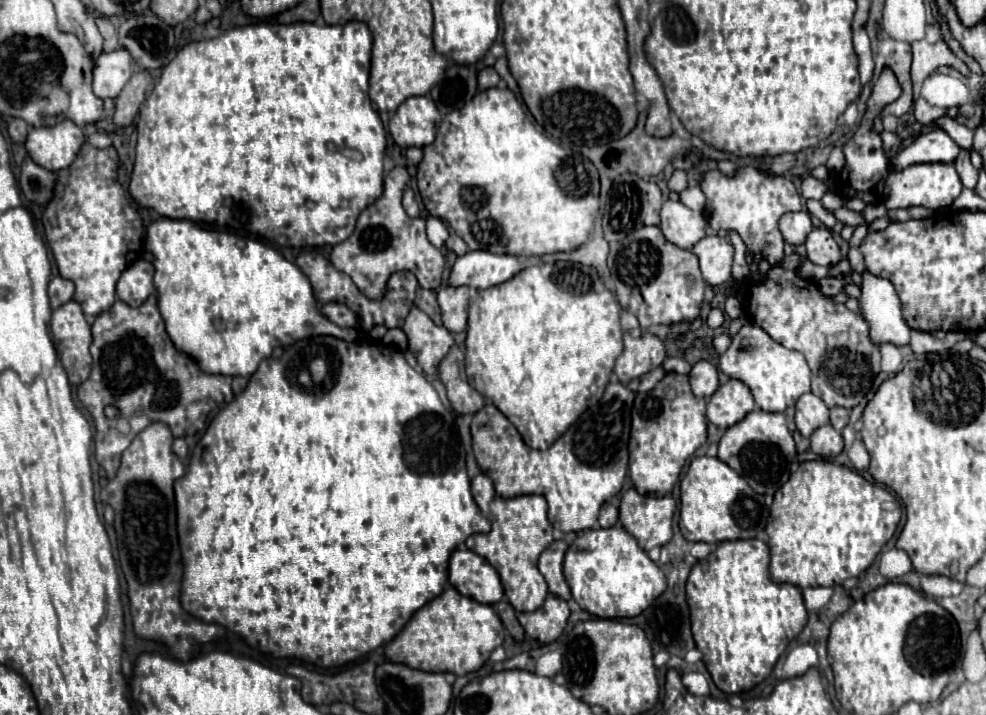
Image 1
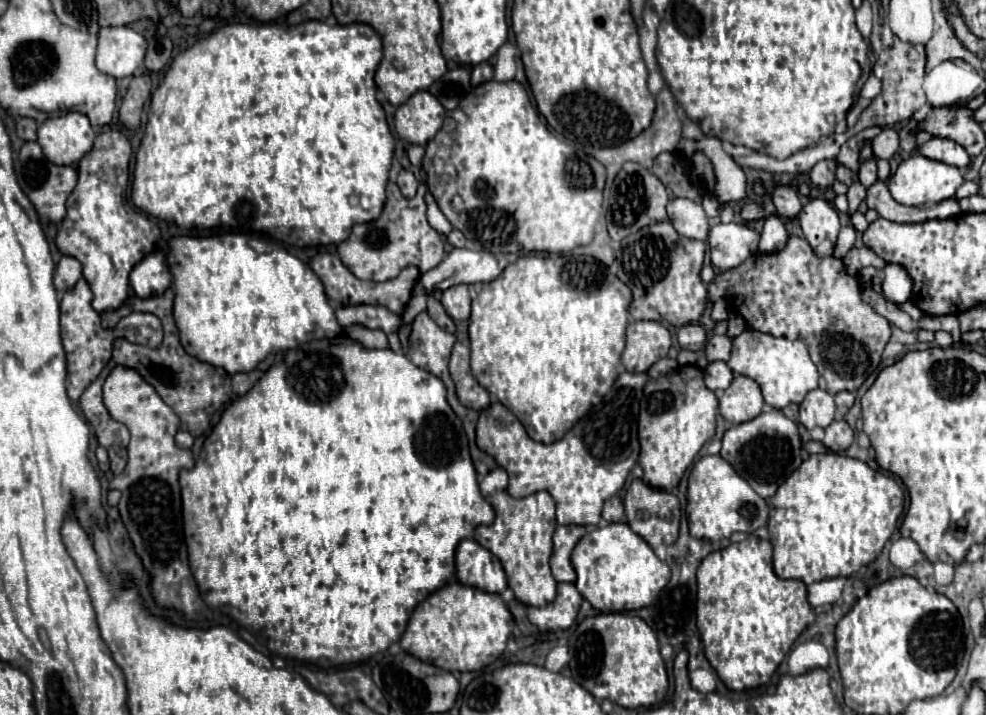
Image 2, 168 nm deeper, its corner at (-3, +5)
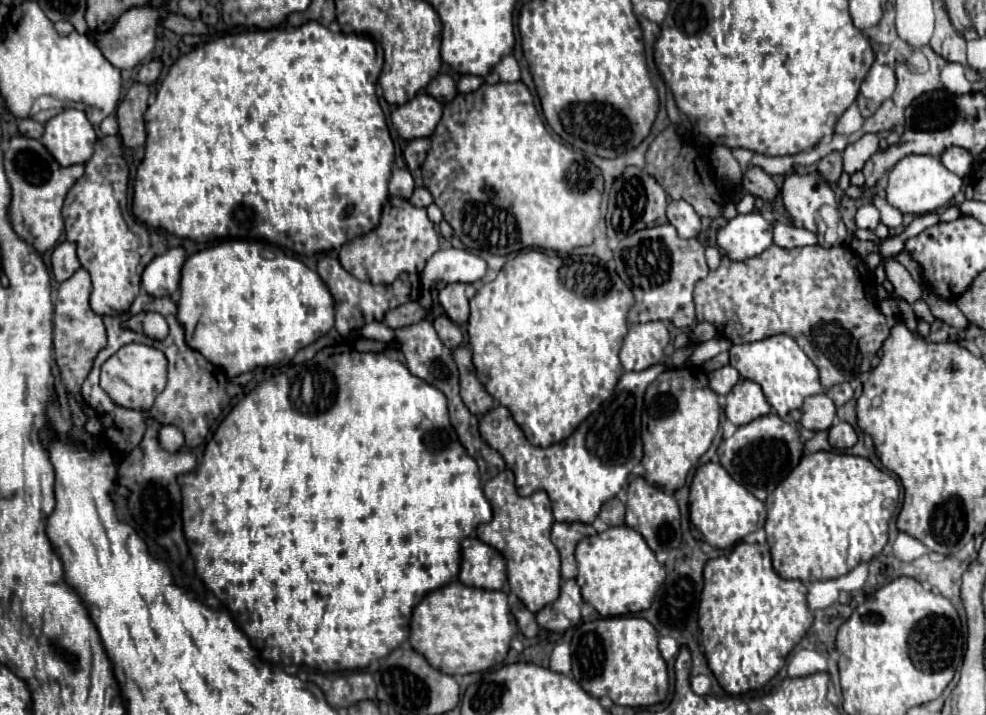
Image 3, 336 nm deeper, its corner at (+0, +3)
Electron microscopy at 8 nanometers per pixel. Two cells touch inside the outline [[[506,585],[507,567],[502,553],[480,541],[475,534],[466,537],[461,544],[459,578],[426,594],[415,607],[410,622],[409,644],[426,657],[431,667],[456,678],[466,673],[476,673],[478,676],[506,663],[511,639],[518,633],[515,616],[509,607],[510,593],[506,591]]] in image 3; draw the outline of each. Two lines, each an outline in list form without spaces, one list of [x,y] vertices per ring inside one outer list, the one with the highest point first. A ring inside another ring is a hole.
[[[474,534],[461,544],[459,578],[474,588],[503,590],[507,585],[507,567],[500,551],[480,541]]]
[[[460,580],[426,594],[413,610],[409,644],[428,660],[434,669],[450,676],[496,669],[506,663],[511,639],[518,633],[515,616],[509,607],[510,593],[463,585]]]

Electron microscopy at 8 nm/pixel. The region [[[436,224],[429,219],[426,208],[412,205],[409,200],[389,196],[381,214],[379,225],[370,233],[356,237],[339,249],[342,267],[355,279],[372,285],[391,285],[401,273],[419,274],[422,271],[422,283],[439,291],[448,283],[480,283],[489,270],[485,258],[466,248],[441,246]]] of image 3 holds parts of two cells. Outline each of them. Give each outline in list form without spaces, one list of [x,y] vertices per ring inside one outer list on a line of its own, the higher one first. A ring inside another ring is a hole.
[[[389,196],[379,225],[370,233],[356,237],[339,249],[342,267],[355,279],[372,285],[391,285],[401,273],[419,274],[428,259],[439,251],[441,241],[436,224],[429,219],[426,208],[412,205],[409,200]]]
[[[444,246],[436,251],[422,270],[422,283],[433,287],[434,291],[439,291],[448,283],[480,283],[489,270],[488,262],[485,258],[473,253],[466,248],[455,249],[453,246]]]

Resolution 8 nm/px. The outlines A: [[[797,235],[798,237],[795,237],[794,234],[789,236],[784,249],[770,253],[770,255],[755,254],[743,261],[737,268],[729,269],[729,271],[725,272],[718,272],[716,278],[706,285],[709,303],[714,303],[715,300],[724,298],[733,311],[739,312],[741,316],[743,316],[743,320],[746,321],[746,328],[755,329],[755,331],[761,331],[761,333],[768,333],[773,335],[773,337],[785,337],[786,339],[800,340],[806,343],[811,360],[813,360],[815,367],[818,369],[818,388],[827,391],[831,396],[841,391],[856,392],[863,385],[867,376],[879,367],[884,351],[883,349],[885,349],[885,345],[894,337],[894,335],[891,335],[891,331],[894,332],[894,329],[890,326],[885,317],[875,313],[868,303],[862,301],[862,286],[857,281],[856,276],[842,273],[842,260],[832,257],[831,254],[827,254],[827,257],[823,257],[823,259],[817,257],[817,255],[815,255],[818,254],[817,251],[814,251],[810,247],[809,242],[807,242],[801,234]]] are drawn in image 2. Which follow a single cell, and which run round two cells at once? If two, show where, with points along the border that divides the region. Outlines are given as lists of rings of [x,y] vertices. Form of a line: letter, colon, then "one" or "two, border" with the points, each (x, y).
A: one

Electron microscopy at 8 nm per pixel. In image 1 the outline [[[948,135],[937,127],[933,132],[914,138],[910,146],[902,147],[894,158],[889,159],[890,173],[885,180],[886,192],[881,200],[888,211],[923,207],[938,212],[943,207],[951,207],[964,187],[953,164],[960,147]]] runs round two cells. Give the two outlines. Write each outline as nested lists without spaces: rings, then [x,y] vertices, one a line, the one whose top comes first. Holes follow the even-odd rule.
[[[937,127],[933,132],[914,138],[910,146],[902,147],[894,158],[889,159],[890,171],[904,170],[912,164],[954,163],[960,147],[948,135]]]
[[[953,163],[912,164],[904,170],[890,171],[885,183],[886,192],[881,201],[888,211],[923,207],[938,212],[943,207],[951,207],[964,188]]]

